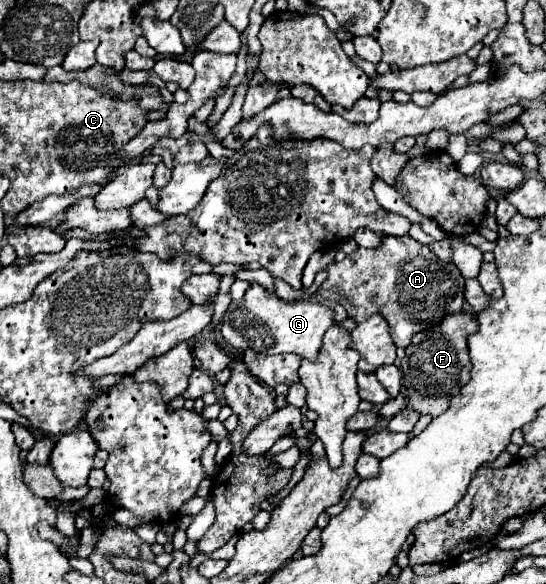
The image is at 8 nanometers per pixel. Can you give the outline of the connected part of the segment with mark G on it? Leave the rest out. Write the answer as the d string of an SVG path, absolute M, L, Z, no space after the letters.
M256 282L248 288L242 302L232 302L222 320L224 340L240 350L256 350L260 354L282 354L294 352L302 358L314 362L318 358L324 332L334 326L334 310L320 302L282 302L270 292L266 292Z

